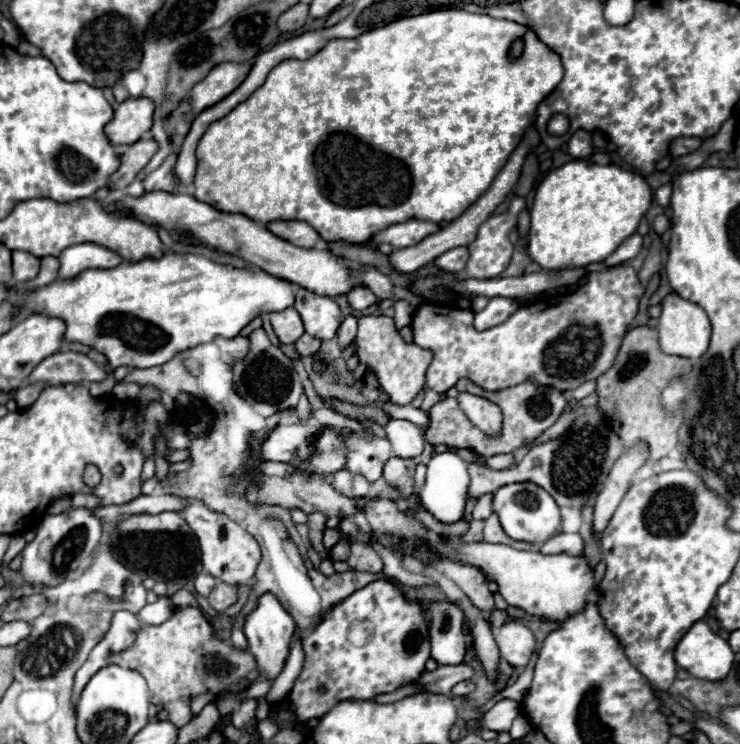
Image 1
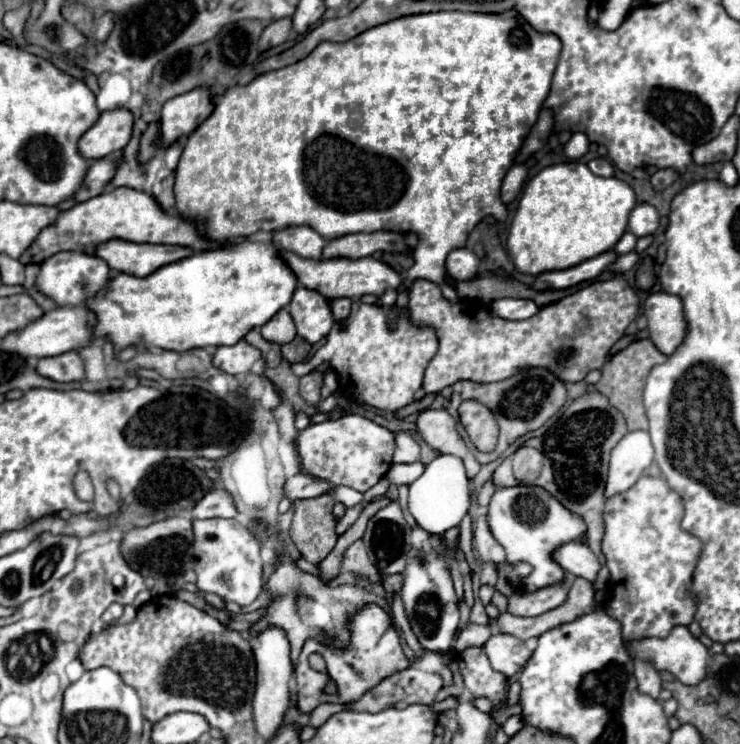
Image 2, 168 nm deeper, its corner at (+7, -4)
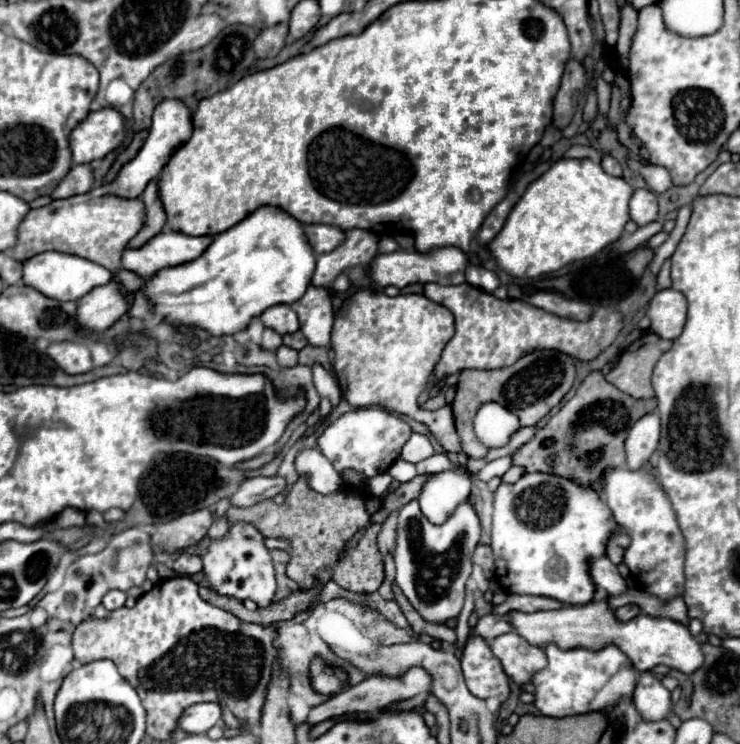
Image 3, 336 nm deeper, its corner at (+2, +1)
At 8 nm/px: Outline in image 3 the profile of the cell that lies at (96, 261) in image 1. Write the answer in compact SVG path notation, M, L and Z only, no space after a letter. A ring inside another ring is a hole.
M46 251L46 253L38 253L30 259L26 259L22 269L22 281L40 291L42 295L48 295L50 299L60 299L60 301L76 301L80 297L84 297L88 291L92 291L98 285L104 285L112 279L112 273L98 265L92 263L88 259L82 259L78 255L66 255L66 253L58 253L58 251Z

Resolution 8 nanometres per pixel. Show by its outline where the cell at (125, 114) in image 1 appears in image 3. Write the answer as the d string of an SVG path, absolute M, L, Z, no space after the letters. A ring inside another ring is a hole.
M116 109L92 111L68 137L74 163L90 163L106 157L124 141L124 117Z

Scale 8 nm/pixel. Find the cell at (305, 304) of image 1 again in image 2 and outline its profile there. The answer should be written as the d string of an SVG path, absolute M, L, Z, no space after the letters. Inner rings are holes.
M307 288L295 290L289 304L289 314L295 320L297 334L303 336L309 344L321 342L335 324L329 302L323 300L319 292L311 292Z

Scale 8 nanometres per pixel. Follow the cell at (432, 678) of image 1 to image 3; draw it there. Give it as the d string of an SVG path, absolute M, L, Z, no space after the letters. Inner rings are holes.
M410 669L406 671L402 677L398 679L388 679L388 677L370 677L370 679L364 679L362 683L354 685L354 687L348 687L346 691L338 693L338 695L332 695L326 703L322 703L320 707L314 707L308 715L308 723L310 725L316 725L324 719L330 719L330 717L340 717L344 713L366 713L366 715L376 715L380 713L382 709L386 709L388 705L396 703L396 701L402 701L402 699L410 699L418 693L428 693L428 687L432 683L432 677L424 671L424 669Z

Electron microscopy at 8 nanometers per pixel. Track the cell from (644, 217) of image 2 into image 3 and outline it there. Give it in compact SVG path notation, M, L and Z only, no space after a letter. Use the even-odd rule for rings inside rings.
M636 189L630 199L630 219L642 227L658 219L658 197L648 189Z

